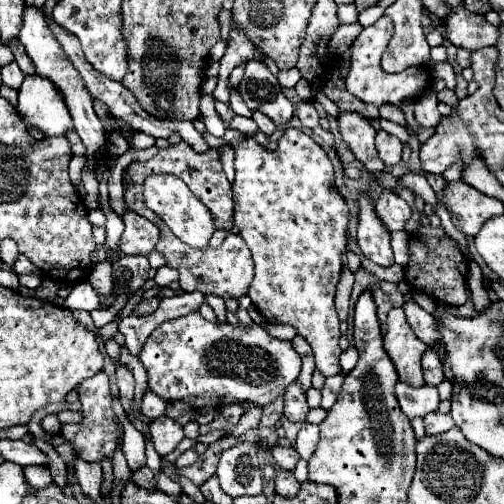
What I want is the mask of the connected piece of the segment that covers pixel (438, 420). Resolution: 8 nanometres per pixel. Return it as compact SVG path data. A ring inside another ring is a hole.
M440 411L428 413L424 417L424 423L426 423L426 433L428 435L438 435L438 433L444 433L444 431L454 427L454 419L448 413L440 413Z

